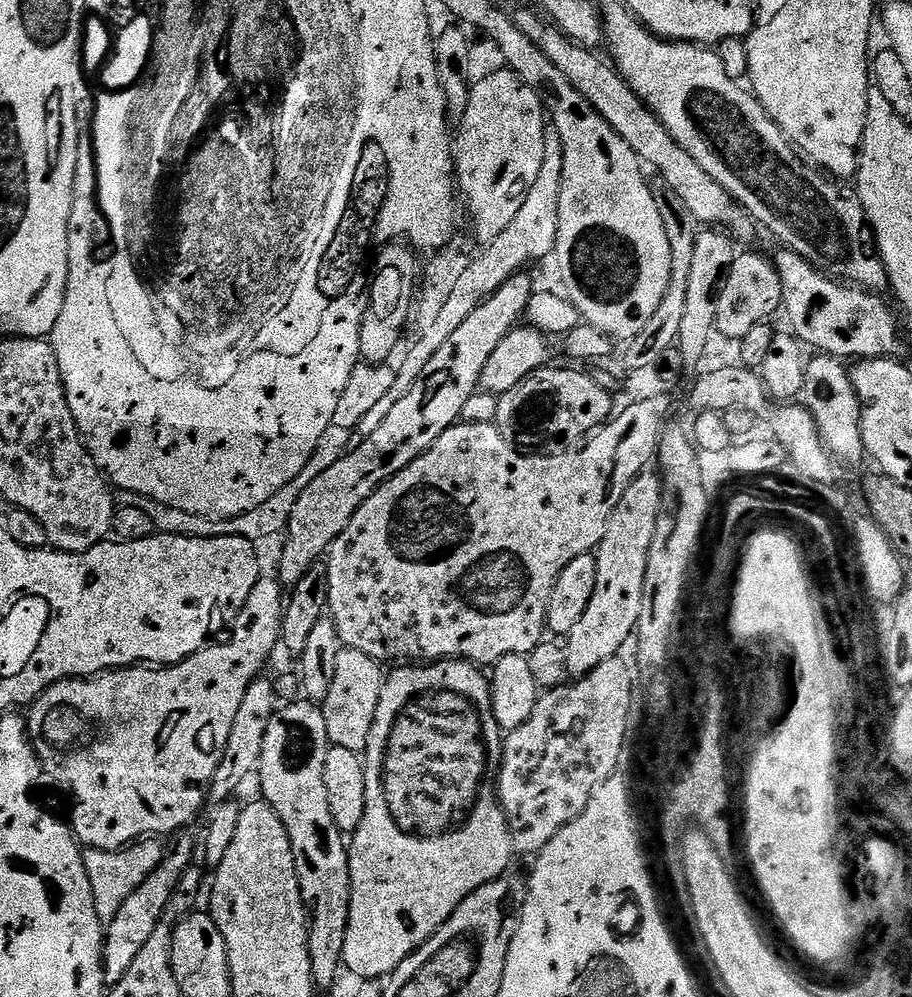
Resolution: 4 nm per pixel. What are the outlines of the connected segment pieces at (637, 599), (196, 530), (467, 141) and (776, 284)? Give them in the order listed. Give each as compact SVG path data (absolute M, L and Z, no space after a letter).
M641 474L622 494L622 502L614 506L606 534L594 555L598 566L598 582L594 586L594 598L586 606L586 614L578 626L566 637L564 648L567 675L579 678L594 670L602 662L613 659L624 643L633 639L638 614L642 614L642 590L646 582L646 562L650 554L650 542L654 542L654 530L662 503L662 480L659 475Z
M333 422L326 430L326 434L322 434L322 439L318 441L318 450L314 450L314 454L310 454L310 462L306 462L306 466L302 466L302 474L298 474L298 478L294 478L286 486L282 486L282 490L278 490L278 494L274 494L274 498L270 498L267 502L262 502L262 506L254 506L254 510L250 510L241 516L235 516L233 520L202 518L198 514L190 514L186 510L178 510L174 506L159 504L156 500L148 500L145 496L129 495L126 504L129 508L142 510L146 514L146 518L150 518L153 529L165 536L181 536L182 538L226 538L227 536L237 536L253 542L268 540L271 536L276 535L279 537L287 529L290 522L290 514L294 510L294 505L298 503L298 498L302 498L302 493L305 492L306 486L310 486L310 482L314 482L314 478L318 478L324 471L330 470L330 466L334 466L334 462L338 462L341 458L348 455L347 447L352 432L353 429L351 427L343 428L340 422Z
M511 70L492 72L481 78L470 88L470 102L466 106L466 114L459 121L460 133L454 136L454 180L458 185L459 195L468 203L468 216L472 219L472 232L485 245L510 222L514 222L514 214L522 210L522 202L530 192L541 173L543 155L546 151L544 132L546 129L546 113L540 96L533 88L523 84Z
M741 251L732 263L730 274L723 283L724 289L716 307L716 332L728 340L748 336L767 316L772 316L782 304L782 282L771 259L756 252Z

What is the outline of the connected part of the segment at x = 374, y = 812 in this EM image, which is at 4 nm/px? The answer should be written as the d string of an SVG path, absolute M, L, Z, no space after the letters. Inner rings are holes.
M438 660L435 662L425 663L423 666L396 666L391 673L387 673L384 685L382 686L382 694L378 702L378 710L374 714L374 722L370 726L370 738L367 746L364 747L362 753L364 765L364 785L368 793L366 794L366 806L364 807L364 817L350 840L350 851L348 853L348 877L352 883L352 897L350 898L350 914L348 915L348 925L346 926L346 942L344 943L343 967L348 968L354 975L358 976L361 981L377 980L391 976L393 970L399 966L406 957L414 954L428 939L450 918L450 914L454 914L454 910L468 897L474 894L474 890L478 890L483 884L489 884L490 881L496 880L499 876L509 871L508 864L514 857L514 849L512 846L512 836L508 832L508 819L504 817L504 812L500 808L500 801L496 799L496 778L500 770L500 754L502 751L502 733L498 722L494 718L494 710L492 709L492 689L490 680L487 675L484 676L479 667L469 664L466 660Z

